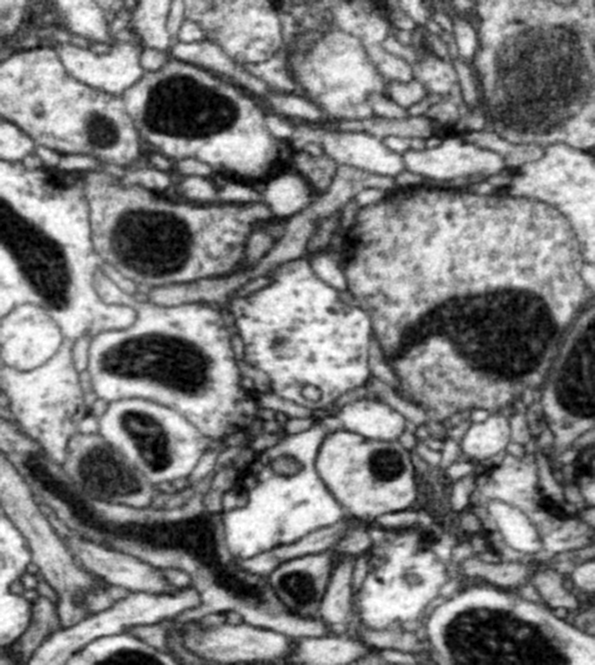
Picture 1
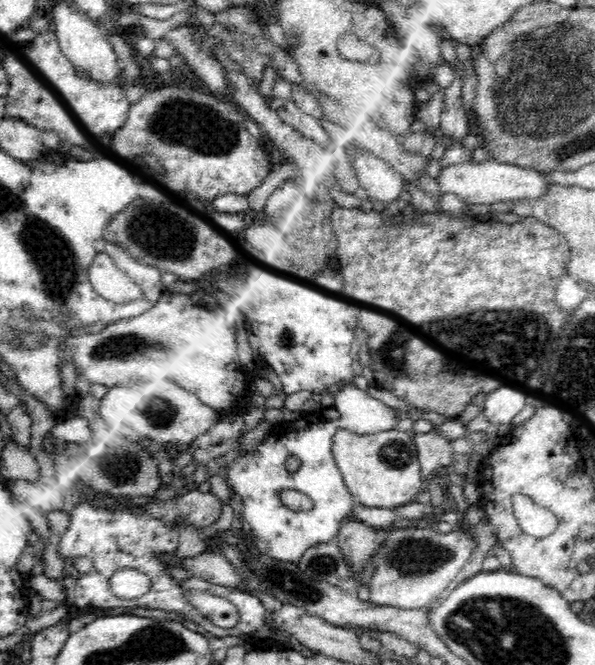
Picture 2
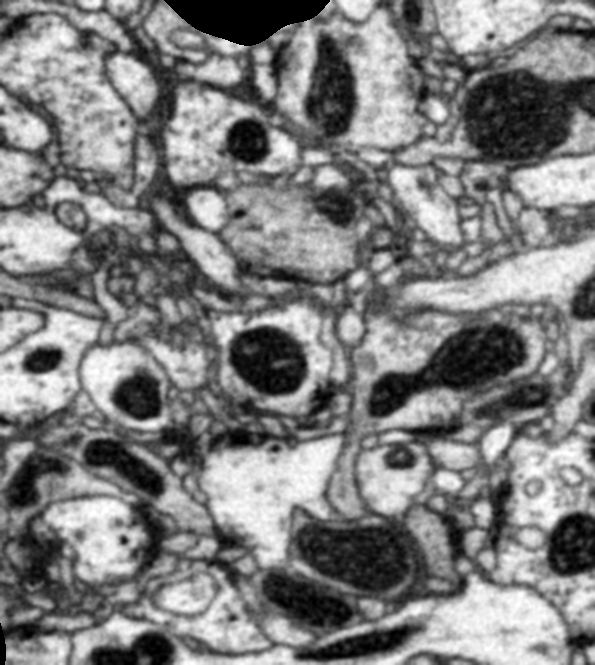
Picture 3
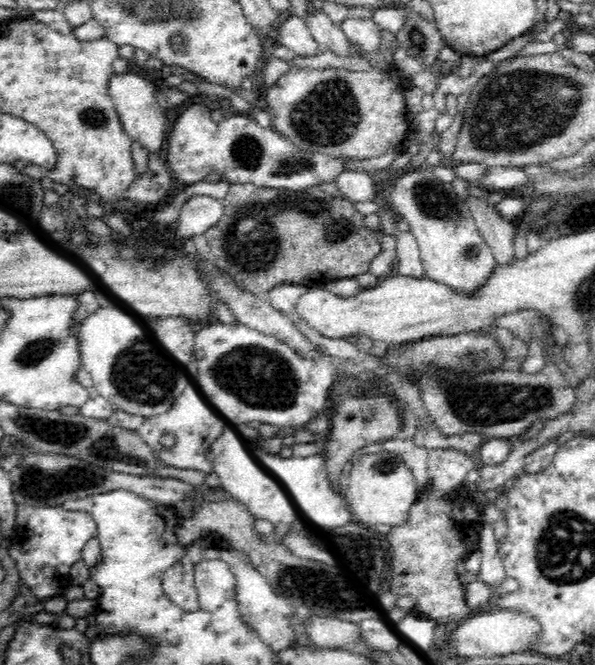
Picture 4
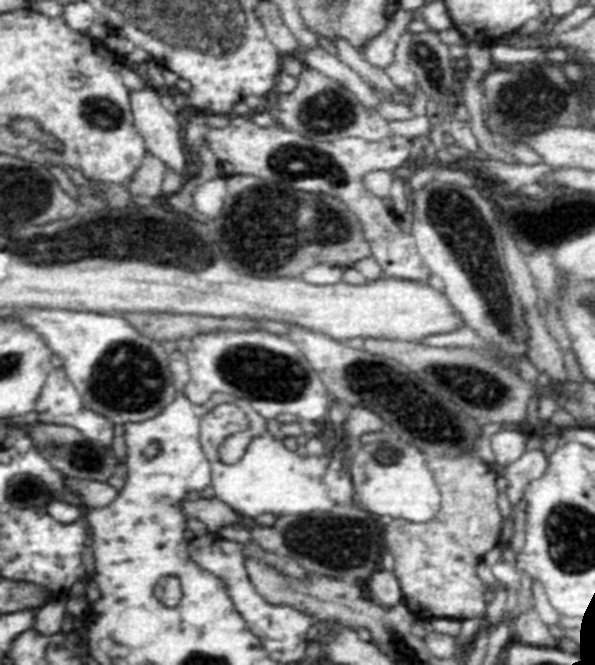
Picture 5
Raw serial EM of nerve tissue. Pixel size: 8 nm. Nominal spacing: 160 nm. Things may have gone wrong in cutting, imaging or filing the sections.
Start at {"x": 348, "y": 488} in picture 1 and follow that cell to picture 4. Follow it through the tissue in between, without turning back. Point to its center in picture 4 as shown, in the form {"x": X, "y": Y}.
{"x": 380, "y": 488}

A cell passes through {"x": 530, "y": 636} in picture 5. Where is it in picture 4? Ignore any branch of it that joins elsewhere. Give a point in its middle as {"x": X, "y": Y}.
{"x": 569, "y": 545}

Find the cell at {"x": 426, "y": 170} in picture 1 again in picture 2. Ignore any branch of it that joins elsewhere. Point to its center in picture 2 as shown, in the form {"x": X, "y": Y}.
{"x": 486, "y": 184}

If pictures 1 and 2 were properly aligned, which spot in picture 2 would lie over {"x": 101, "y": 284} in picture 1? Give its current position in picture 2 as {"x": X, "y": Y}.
{"x": 106, "y": 277}

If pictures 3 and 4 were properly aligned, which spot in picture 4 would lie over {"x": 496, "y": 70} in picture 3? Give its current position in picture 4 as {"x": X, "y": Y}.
{"x": 493, "y": 73}

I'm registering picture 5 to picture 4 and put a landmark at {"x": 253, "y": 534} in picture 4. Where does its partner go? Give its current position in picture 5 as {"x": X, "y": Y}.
{"x": 242, "y": 545}

